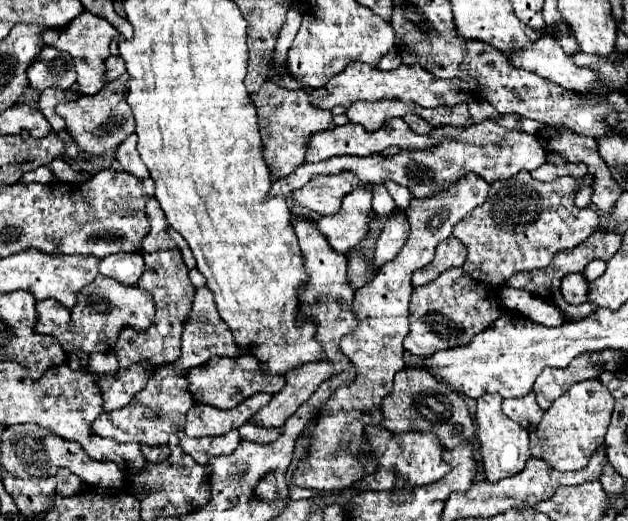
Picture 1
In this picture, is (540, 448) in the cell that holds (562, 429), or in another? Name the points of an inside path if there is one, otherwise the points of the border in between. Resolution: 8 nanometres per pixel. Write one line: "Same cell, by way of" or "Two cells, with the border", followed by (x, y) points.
Same cell, by way of (553, 440)

